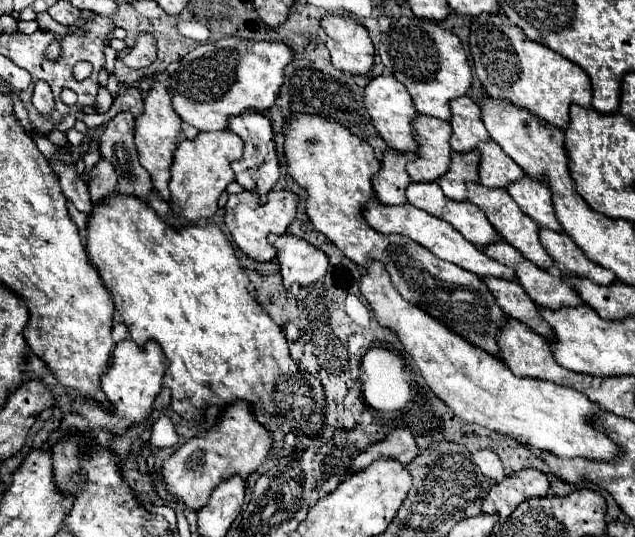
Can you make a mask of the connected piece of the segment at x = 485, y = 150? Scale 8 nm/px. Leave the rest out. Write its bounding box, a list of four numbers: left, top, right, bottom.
[478,141,524,189]

